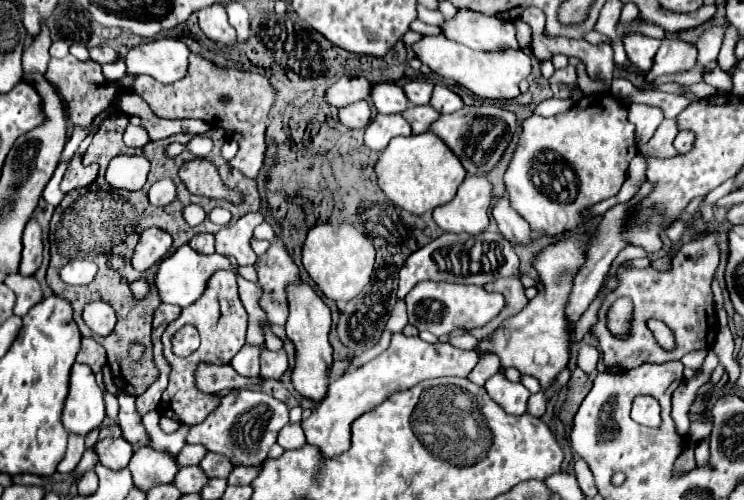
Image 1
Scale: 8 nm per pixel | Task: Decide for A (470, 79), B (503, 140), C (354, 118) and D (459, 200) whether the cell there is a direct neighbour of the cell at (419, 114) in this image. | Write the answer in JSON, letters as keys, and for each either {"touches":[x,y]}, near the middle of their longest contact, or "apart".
{"A":"apart","B":{"touches":[433,122]},"C":"apart","D":"apart"}

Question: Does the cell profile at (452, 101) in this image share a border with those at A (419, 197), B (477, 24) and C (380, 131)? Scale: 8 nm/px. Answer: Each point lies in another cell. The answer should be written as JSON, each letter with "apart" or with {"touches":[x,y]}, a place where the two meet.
{"A":"apart","B":"apart","C":"apart"}

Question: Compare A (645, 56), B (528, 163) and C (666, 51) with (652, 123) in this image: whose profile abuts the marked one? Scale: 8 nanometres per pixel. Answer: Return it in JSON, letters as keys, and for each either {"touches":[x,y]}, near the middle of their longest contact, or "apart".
{"A":"apart","B":{"touches":[634,127]},"C":"apart"}

